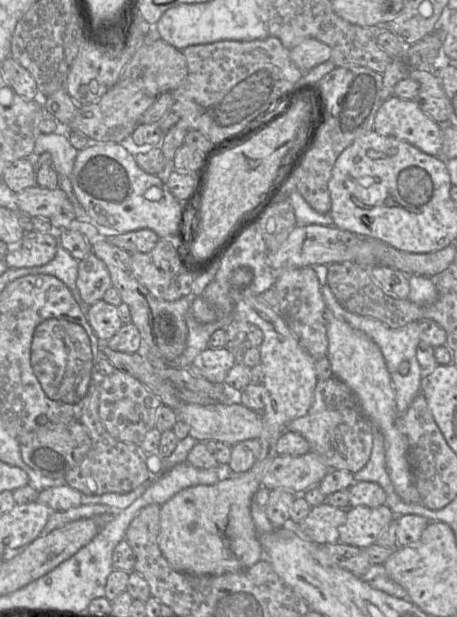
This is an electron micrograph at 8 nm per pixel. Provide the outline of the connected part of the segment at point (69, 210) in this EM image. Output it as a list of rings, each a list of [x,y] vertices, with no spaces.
[[[35,185],[16,193],[16,198],[19,211],[46,217],[53,228],[65,228],[76,219],[73,205],[60,188],[50,190]]]

